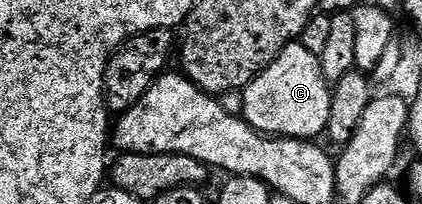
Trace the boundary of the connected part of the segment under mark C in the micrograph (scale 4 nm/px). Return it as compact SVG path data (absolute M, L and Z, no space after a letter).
M298 40L287 43L269 67L249 81L240 95L239 114L258 134L270 138L317 140L325 134L327 120L331 120L332 95L330 83L321 72L320 57L309 52Z

